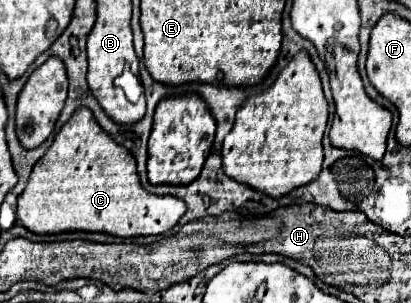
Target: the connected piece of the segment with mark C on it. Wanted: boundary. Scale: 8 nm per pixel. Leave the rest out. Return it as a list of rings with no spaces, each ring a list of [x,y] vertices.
[[[77,108],[73,116],[57,130],[45,156],[33,166],[29,182],[17,202],[19,222],[35,234],[59,234],[71,230],[105,232],[115,236],[147,236],[171,230],[185,214],[185,202],[177,196],[157,196],[143,190],[135,160],[127,148],[121,148],[95,120],[89,108]]]

